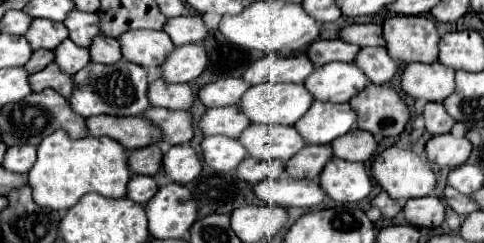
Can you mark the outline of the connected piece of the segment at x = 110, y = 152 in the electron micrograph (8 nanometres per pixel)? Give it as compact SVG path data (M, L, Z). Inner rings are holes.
M59 129L45 137L37 147L37 161L29 171L33 199L37 201L37 205L53 211L71 209L81 199L81 195L91 191L103 197L121 199L127 195L127 183L133 175L127 161L129 151L109 137L71 139L65 131Z

